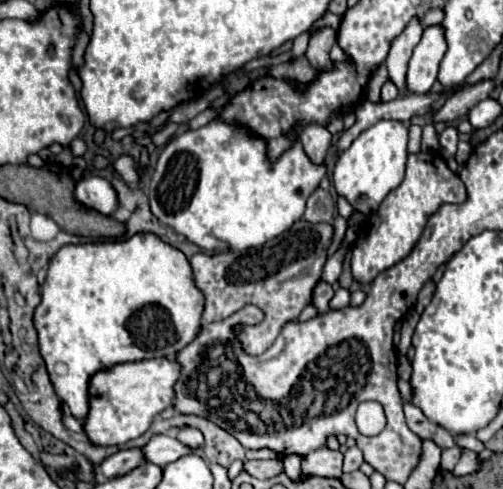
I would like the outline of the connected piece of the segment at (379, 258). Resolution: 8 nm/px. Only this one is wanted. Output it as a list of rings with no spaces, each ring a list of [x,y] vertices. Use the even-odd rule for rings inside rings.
[[[437,152],[411,154],[407,160],[405,180],[395,190],[391,190],[381,206],[357,228],[359,238],[351,248],[351,270],[355,282],[367,286],[375,280],[377,274],[401,262],[417,244],[429,216],[441,204],[461,204],[465,198],[467,192],[463,182],[447,168],[445,160]]]

